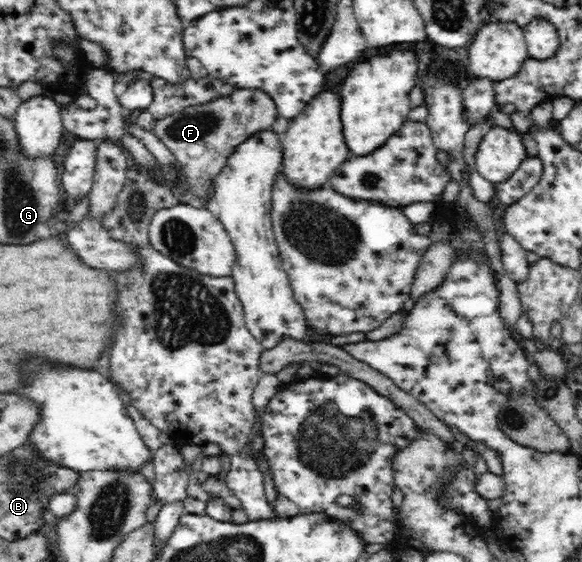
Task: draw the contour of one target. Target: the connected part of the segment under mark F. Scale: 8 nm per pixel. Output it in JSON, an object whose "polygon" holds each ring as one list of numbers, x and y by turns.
{"polygon":[[236,89,230,96,192,105,179,113,156,120,153,132,160,137,186,174,190,188,198,195,199,206,208,206,209,181,213,181,229,159,229,155,246,138,261,130,269,130,278,118,276,102,261,89]]}

